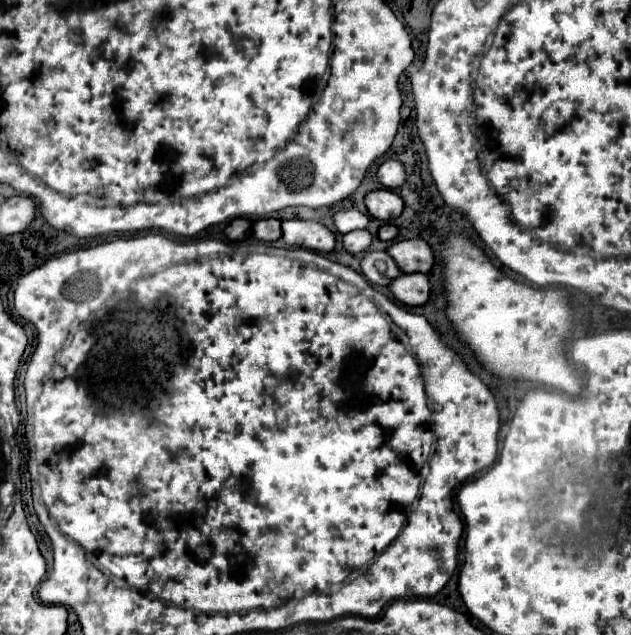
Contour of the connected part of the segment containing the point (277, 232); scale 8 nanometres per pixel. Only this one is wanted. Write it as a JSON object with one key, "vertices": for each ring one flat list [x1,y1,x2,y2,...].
{"vertices":[[268,218,268,220,256,220,254,222,254,238,262,242,274,242,282,238,282,224,280,220]]}

